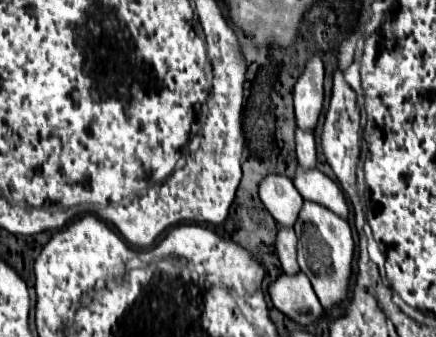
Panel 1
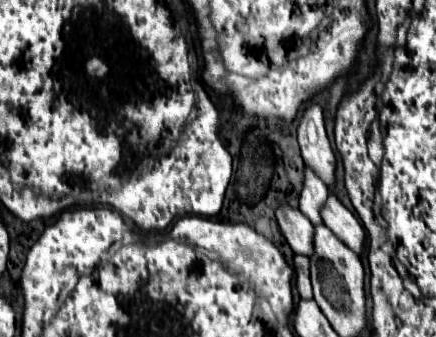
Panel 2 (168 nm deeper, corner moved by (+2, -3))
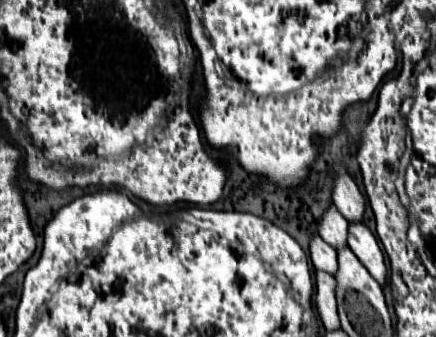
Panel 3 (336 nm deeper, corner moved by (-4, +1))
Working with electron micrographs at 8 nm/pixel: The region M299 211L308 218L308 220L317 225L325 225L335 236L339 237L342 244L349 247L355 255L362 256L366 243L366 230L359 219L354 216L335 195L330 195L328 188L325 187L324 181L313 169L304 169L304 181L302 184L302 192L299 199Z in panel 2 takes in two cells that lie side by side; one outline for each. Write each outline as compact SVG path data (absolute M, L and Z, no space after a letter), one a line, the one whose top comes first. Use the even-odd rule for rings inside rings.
M305 168L298 209L314 226L324 225L321 209L329 195L321 177L317 176L313 169Z
M329 195L322 205L321 216L324 225L339 237L342 244L349 247L355 255L362 256L366 243L366 230L359 219L354 216L335 195Z

